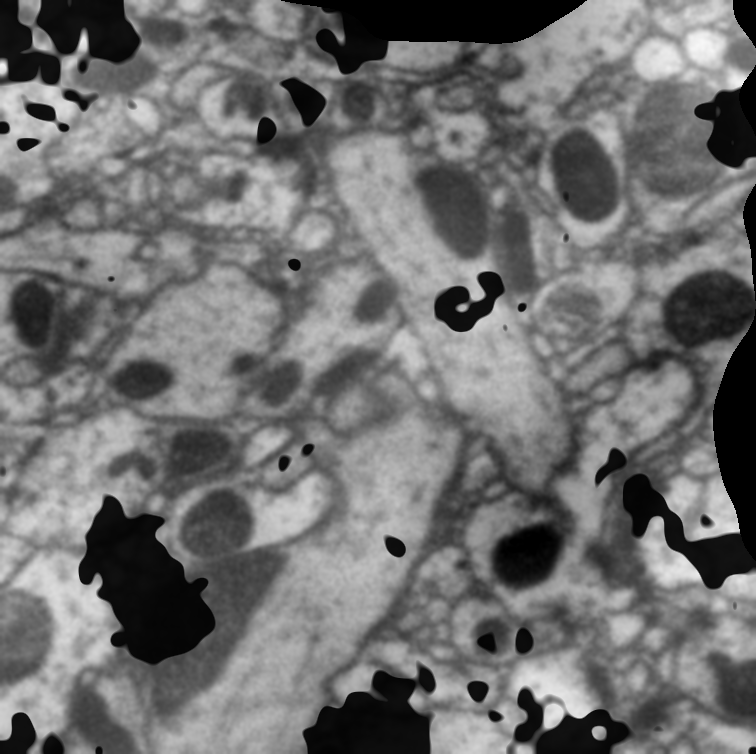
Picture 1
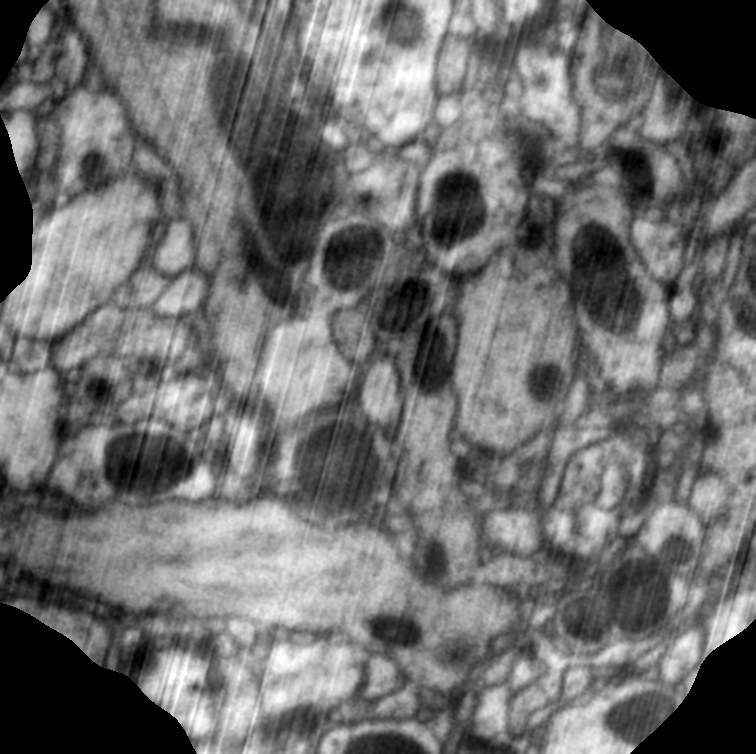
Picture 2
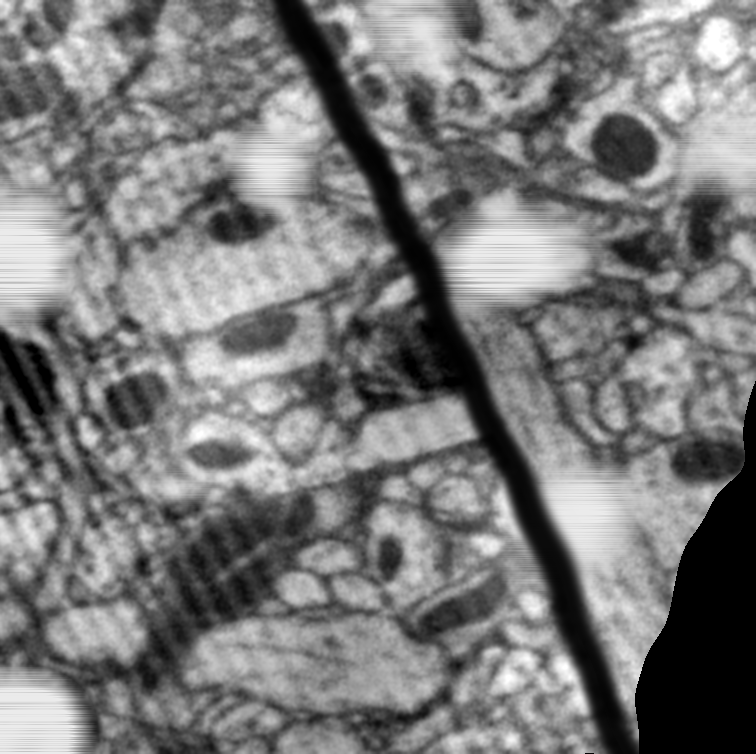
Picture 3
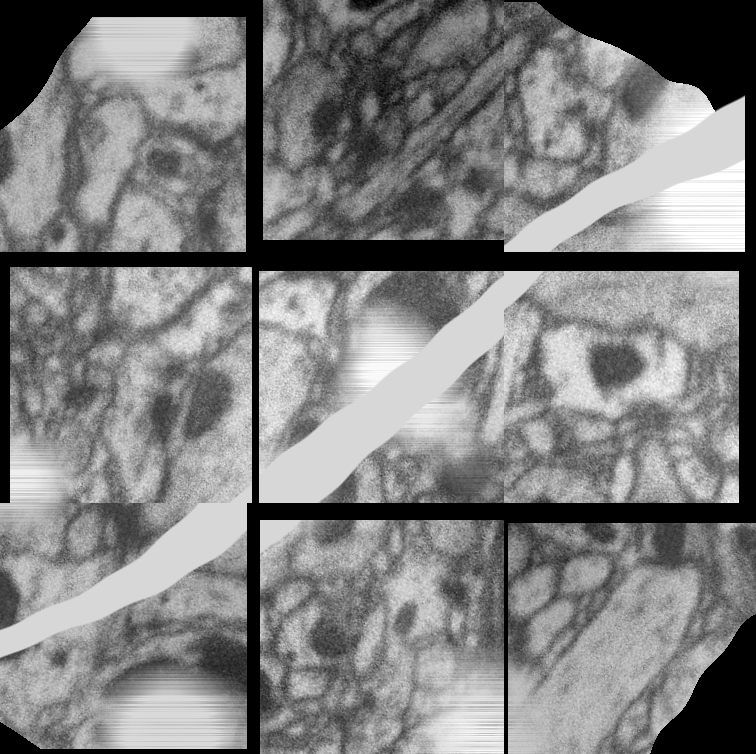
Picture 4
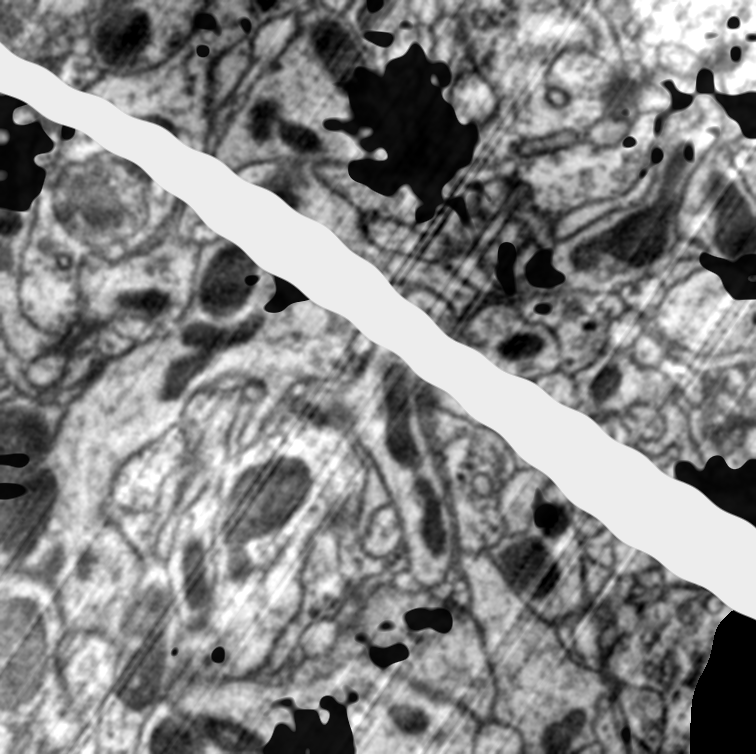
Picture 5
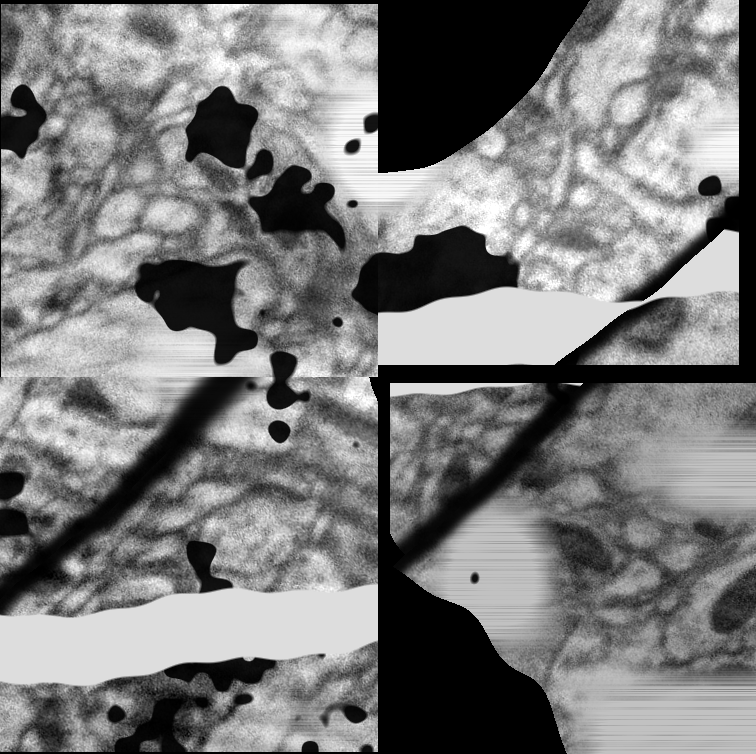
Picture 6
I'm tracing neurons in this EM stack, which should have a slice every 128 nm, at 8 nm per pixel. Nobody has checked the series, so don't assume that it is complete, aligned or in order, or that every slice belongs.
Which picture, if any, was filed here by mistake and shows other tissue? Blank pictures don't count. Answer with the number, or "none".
5

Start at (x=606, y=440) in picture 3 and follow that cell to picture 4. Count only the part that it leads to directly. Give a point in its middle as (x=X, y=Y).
(x=545, y=180)

